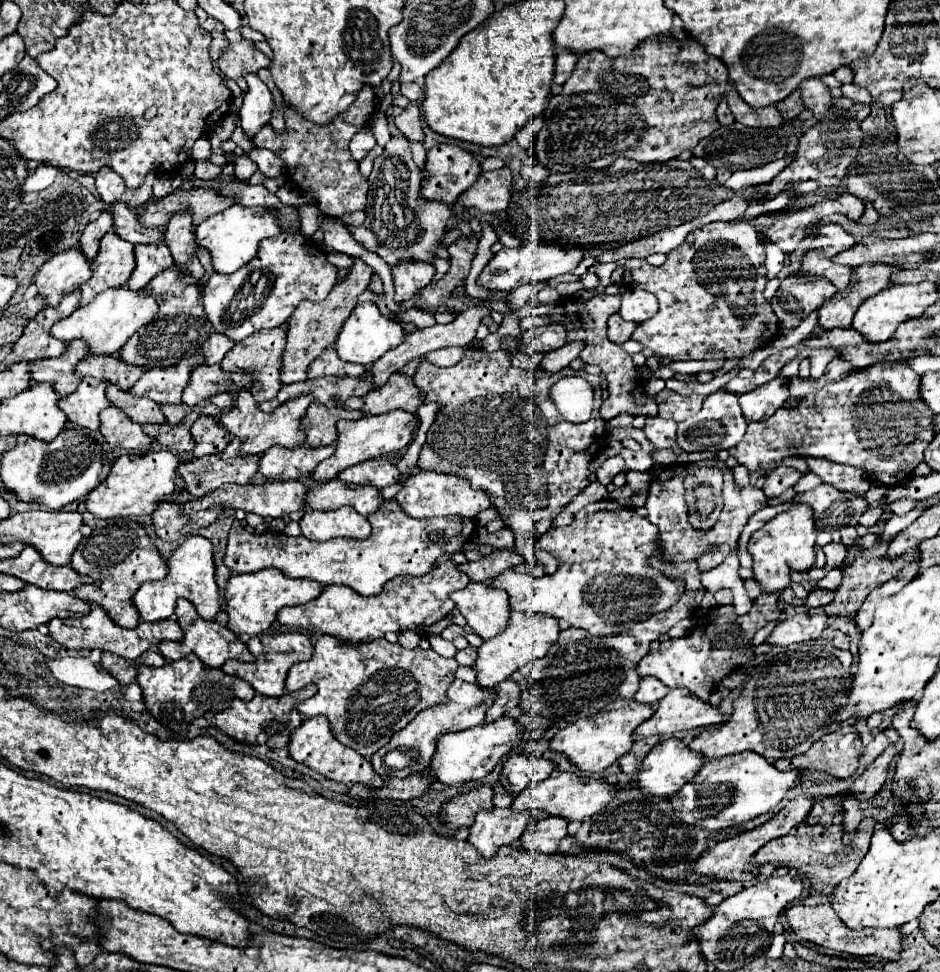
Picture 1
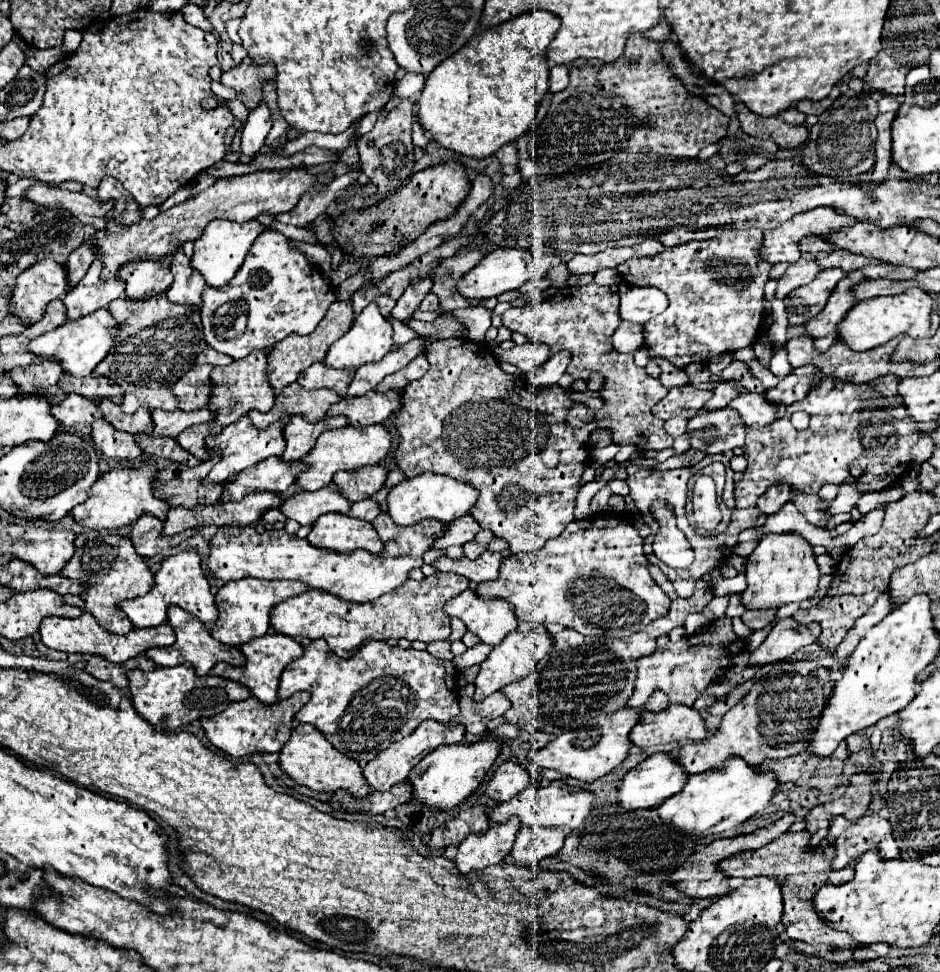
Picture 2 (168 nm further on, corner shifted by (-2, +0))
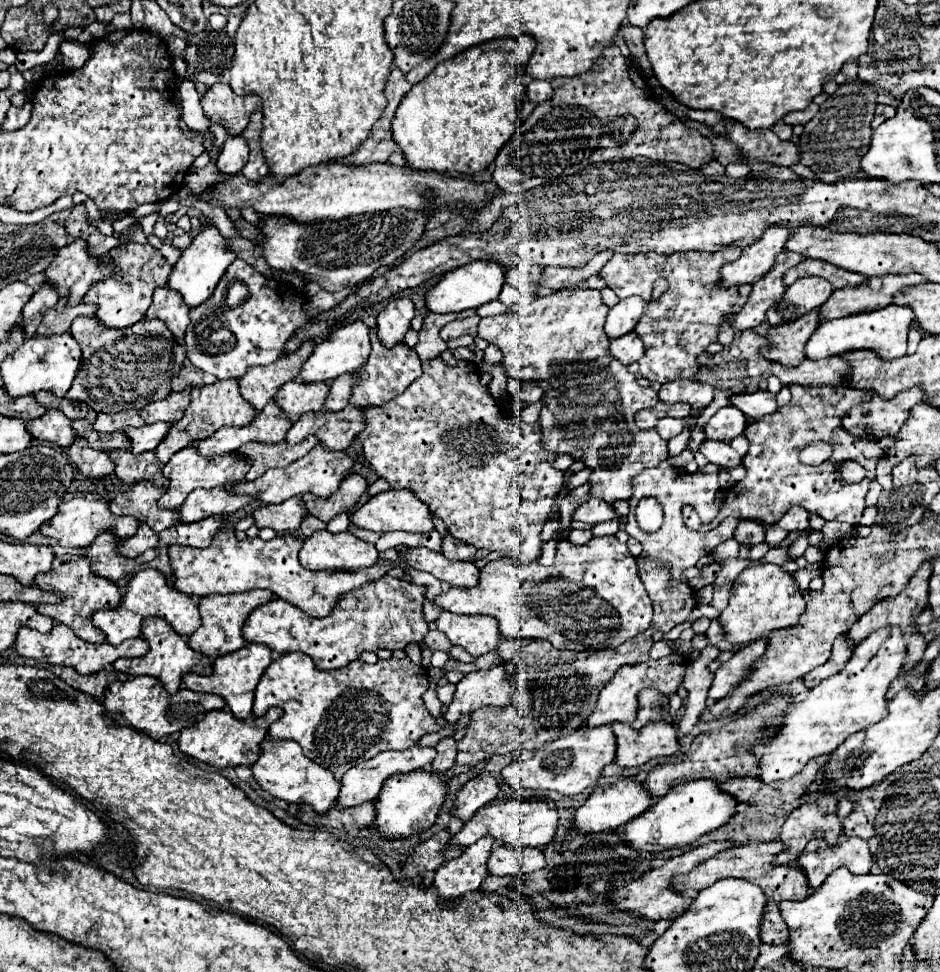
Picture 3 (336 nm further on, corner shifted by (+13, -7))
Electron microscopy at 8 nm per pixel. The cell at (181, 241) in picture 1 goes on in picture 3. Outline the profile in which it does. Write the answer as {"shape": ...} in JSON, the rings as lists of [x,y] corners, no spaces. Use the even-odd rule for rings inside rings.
{"shape":[[[160,286],[154,292],[154,302],[148,308],[146,318],[164,320],[168,324],[168,328],[172,330],[174,338],[178,342],[184,342],[184,332],[186,332],[186,326],[190,324],[188,312],[190,312],[190,308],[184,304],[184,300],[178,292],[172,292],[168,286]]]}

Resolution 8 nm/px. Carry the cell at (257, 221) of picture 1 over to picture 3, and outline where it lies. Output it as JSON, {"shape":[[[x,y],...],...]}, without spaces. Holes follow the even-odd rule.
{"shape":[[[206,226],[190,244],[190,248],[186,248],[180,256],[180,260],[176,262],[176,266],[172,268],[172,274],[168,278],[168,286],[172,290],[178,290],[184,298],[184,302],[194,308],[198,304],[202,304],[208,296],[212,296],[216,284],[220,282],[220,278],[224,276],[226,268],[236,260],[234,250],[228,246],[226,238],[220,234],[220,230],[216,226]]]}

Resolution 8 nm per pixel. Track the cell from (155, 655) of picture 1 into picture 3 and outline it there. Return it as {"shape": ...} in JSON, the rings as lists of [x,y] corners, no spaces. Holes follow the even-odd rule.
{"shape":[[[64,668],[62,674],[60,674],[60,678],[62,678],[66,684],[70,684],[72,688],[82,690],[82,692],[86,692],[86,694],[90,694],[90,696],[96,696],[96,700],[102,702],[102,700],[104,700],[104,688],[106,688],[106,684],[110,684],[110,682],[114,682],[114,680],[124,682],[124,680],[128,680],[128,678],[132,678],[132,676],[128,676],[128,674],[124,674],[124,672],[114,672],[114,668],[110,668],[110,670],[100,670],[100,672],[88,674],[88,676],[80,676],[74,668]]]}

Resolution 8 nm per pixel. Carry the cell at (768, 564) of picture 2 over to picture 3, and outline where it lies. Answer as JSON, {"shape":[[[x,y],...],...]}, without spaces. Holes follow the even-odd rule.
{"shape":[[[750,562],[740,576],[736,578],[732,590],[730,590],[730,604],[720,614],[718,622],[722,624],[724,632],[728,634],[728,642],[736,644],[748,644],[752,640],[764,638],[776,628],[788,628],[794,626],[798,616],[804,612],[806,604],[802,598],[802,592],[790,572],[784,572],[778,564],[762,564],[762,562]]]}

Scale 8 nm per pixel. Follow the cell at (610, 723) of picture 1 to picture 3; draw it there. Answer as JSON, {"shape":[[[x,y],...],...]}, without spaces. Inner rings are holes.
{"shape":[[[606,724],[600,728],[586,728],[584,732],[580,730],[570,736],[562,736],[550,742],[544,750],[534,752],[530,760],[514,760],[502,770],[502,776],[514,788],[544,788],[544,790],[556,790],[566,796],[576,796],[600,778],[602,768],[614,762],[614,756],[616,756],[616,738],[612,736],[612,728]]]}

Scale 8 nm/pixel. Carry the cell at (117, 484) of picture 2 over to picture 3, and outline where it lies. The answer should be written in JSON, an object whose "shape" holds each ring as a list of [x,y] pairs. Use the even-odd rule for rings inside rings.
{"shape":[[[76,492],[76,494],[68,494],[60,500],[58,506],[58,514],[48,520],[44,526],[40,526],[40,532],[44,536],[52,536],[56,538],[62,546],[82,546],[86,548],[88,544],[92,544],[92,540],[96,536],[100,536],[100,532],[112,530],[116,536],[120,538],[130,538],[136,534],[140,522],[134,516],[112,516],[112,512],[108,512],[108,500],[102,498],[100,494],[90,494],[90,492]]]}

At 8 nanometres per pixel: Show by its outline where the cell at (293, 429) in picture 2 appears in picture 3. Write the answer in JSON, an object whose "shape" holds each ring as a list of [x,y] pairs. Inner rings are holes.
{"shape":[[[308,436],[306,440],[290,446],[286,442],[280,444],[244,444],[244,448],[240,448],[238,452],[248,456],[252,460],[252,468],[246,474],[246,480],[256,480],[260,478],[268,468],[274,466],[288,466],[292,460],[308,454],[308,450],[312,450],[312,446],[318,444],[316,436]]]}

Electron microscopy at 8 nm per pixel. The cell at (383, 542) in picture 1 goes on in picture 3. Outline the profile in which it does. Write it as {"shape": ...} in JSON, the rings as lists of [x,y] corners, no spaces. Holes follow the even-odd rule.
{"shape":[[[232,528],[220,530],[208,548],[184,548],[170,546],[170,564],[174,568],[174,586],[188,596],[210,596],[210,594],[230,594],[254,588],[272,590],[278,598],[304,610],[308,616],[328,616],[338,604],[340,596],[362,588],[394,568],[390,560],[378,560],[372,568],[362,568],[356,572],[308,572],[302,568],[296,556],[294,536],[276,536],[272,540],[246,538],[236,540]]]}

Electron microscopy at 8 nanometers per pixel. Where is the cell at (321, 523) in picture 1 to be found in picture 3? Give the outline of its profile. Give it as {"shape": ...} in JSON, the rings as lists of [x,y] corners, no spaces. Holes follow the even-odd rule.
{"shape":[[[318,530],[304,540],[300,564],[308,570],[360,570],[378,560],[374,544],[356,538],[350,532],[332,534]]]}

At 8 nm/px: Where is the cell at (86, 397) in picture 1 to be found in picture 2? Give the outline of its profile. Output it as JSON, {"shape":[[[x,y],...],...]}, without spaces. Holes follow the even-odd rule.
{"shape":[[[67,395],[59,405],[51,407],[51,415],[59,425],[71,429],[71,433],[91,433],[91,423],[99,419],[99,409],[95,401],[87,401],[85,397]]]}

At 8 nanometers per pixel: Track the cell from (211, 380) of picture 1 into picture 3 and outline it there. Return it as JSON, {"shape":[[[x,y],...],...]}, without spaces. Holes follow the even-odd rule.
{"shape":[[[188,388],[182,392],[170,392],[168,398],[148,404],[142,410],[142,418],[146,420],[146,424],[152,424],[152,422],[172,422],[174,424],[182,418],[188,406],[188,396],[190,396]]]}

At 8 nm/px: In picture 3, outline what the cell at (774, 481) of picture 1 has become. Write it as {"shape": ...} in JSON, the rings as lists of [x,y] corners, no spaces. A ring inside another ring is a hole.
{"shape":[[[740,520],[738,528],[734,532],[734,540],[740,544],[760,544],[764,542],[764,534],[768,528],[764,528],[764,524],[756,524],[756,520]]]}

